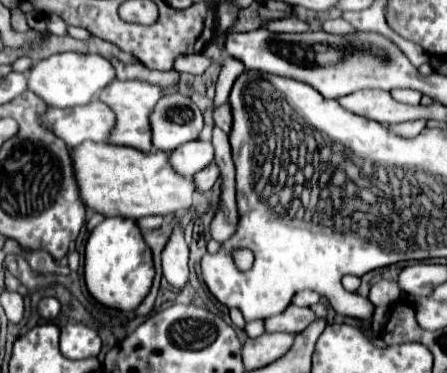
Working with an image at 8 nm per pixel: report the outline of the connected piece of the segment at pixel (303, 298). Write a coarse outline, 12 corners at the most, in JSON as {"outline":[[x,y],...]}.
{"outline":[[303,290],[293,298],[297,306],[313,306],[321,296],[313,290]]}

